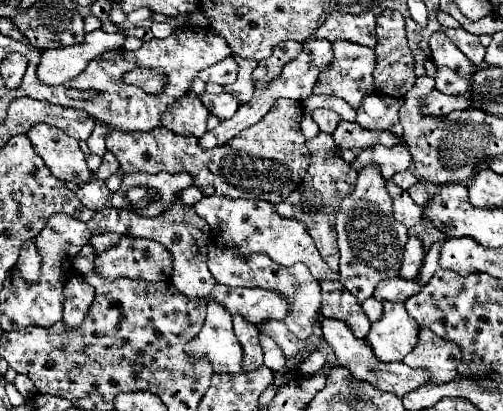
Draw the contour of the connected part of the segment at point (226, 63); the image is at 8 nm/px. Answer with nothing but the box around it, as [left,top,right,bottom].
[198,57,238,85]

